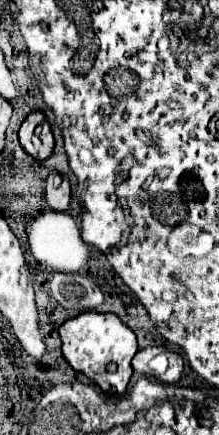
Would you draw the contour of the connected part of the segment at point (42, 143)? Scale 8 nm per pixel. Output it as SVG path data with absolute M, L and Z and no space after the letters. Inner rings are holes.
M34 110L20 126L20 144L36 160L46 160L54 148L54 136L42 110Z

